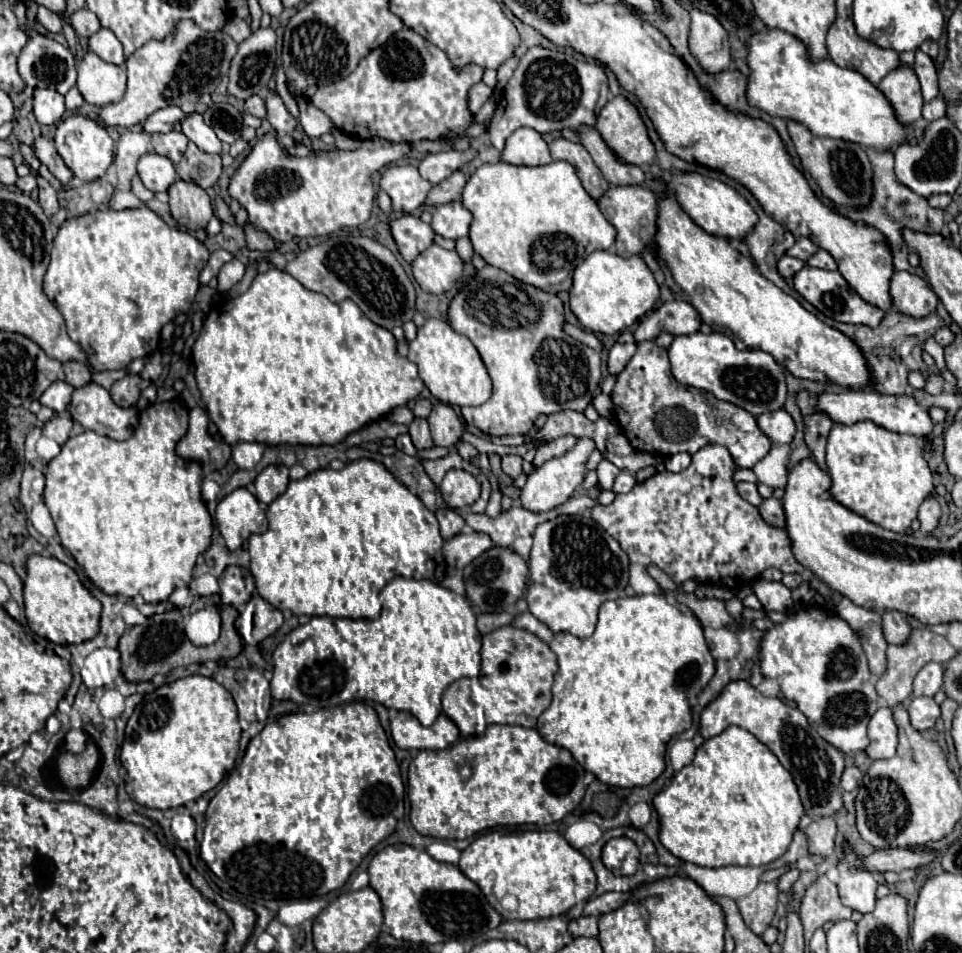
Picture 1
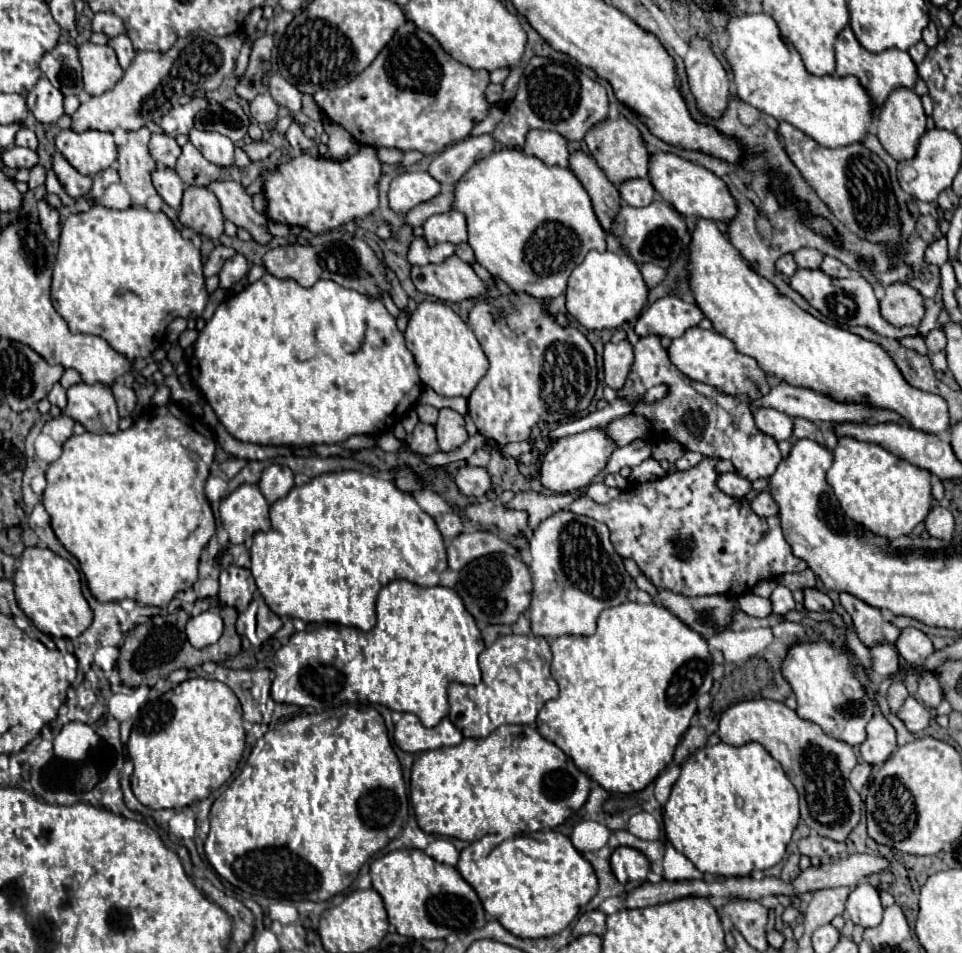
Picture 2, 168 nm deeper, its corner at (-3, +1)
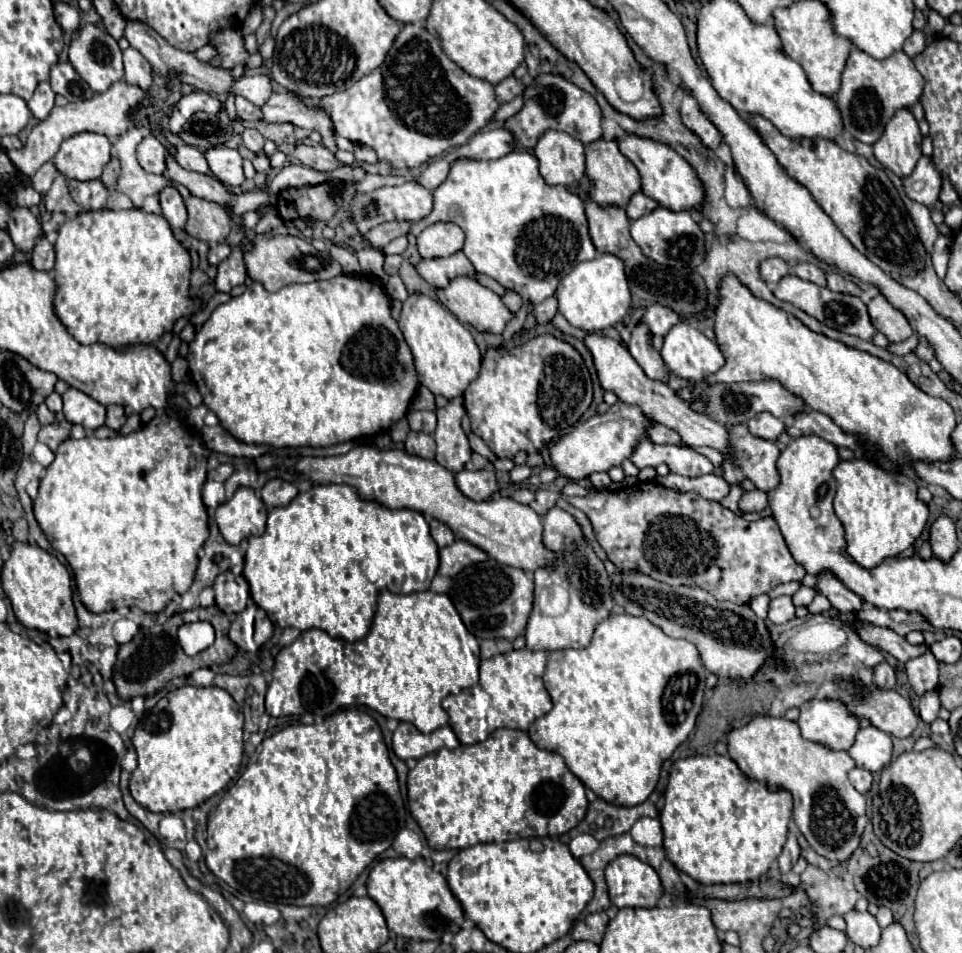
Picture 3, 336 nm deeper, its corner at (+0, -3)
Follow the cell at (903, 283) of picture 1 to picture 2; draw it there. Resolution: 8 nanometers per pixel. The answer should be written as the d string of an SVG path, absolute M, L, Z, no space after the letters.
M890 284L880 300L880 314L892 326L918 326L924 316L924 298L910 284Z

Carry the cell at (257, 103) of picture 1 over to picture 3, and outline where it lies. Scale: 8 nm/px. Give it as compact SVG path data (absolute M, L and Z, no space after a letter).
M275 92L261 110L263 110L263 120L265 122L279 122L279 124L291 122L291 124L301 126L301 128L317 130L323 138L321 140L323 146L327 146L327 150L331 150L333 154L337 152L331 118L321 108L301 102L291 92L285 92L285 94Z

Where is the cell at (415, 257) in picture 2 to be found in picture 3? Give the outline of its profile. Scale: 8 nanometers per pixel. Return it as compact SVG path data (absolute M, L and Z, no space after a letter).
M455 252L447 258L431 258L431 260L421 260L415 264L417 274L429 282L431 286L443 288L451 278L455 276L471 276L475 274L473 264L467 260L463 252Z

